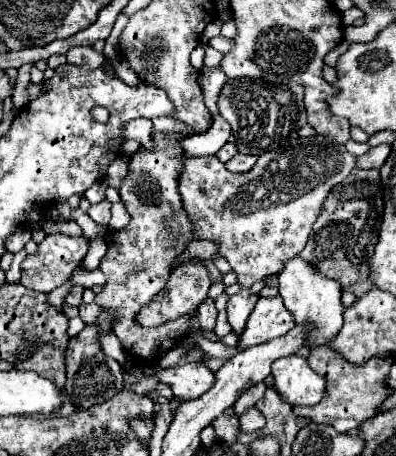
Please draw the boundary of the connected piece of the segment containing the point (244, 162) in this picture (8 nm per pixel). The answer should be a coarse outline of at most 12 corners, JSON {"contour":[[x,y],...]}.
{"contour":[[237,153],[225,167],[233,173],[253,169],[255,155]]}

